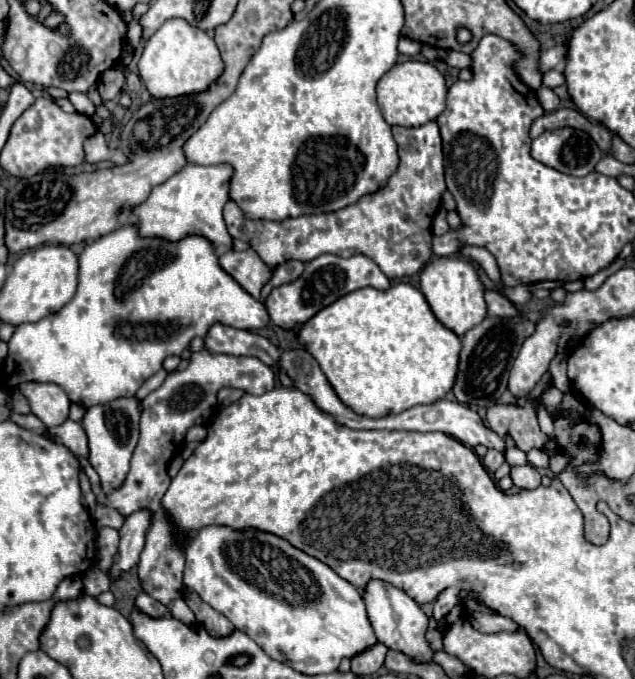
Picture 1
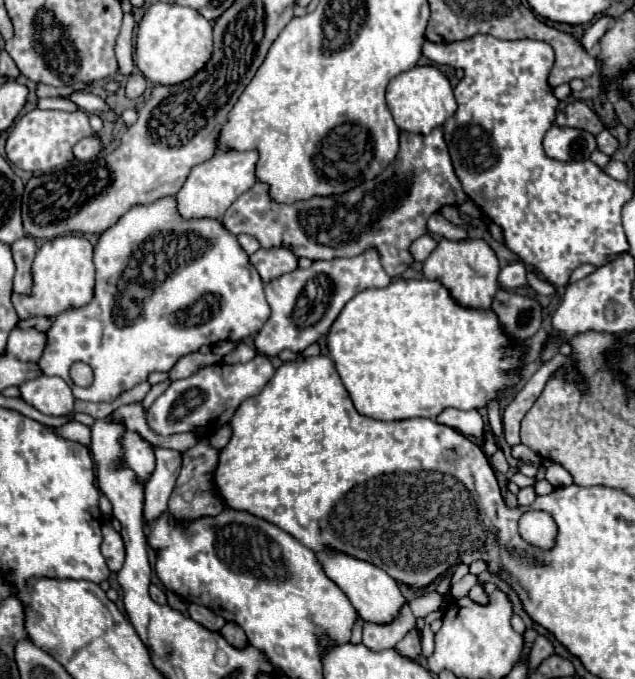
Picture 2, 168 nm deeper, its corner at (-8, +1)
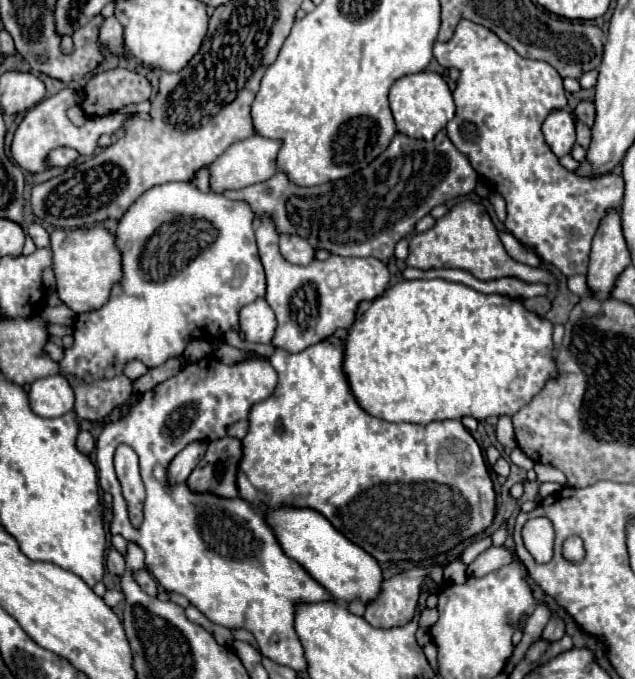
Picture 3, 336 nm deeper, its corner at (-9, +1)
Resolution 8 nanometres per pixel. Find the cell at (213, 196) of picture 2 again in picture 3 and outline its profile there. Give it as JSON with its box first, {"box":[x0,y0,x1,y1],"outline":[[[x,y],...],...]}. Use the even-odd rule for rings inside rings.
{"box":[210,134,280,194],"outline":[[[258,134],[250,136],[248,140],[234,142],[222,156],[218,156],[210,164],[210,190],[222,194],[226,190],[240,190],[250,184],[264,182],[276,174],[276,152],[280,150],[278,140],[268,140]]]}

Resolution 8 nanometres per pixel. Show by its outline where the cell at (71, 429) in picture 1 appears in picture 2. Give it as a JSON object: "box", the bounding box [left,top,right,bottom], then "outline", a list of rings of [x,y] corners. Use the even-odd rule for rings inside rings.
{"box":[57,420,91,446],"outline":[[[73,420],[73,422],[57,428],[57,432],[59,432],[63,438],[73,440],[73,442],[79,442],[79,444],[83,444],[83,446],[89,446],[89,444],[91,444],[91,430],[89,430],[89,426],[81,424],[81,422],[75,422],[75,420]]]}

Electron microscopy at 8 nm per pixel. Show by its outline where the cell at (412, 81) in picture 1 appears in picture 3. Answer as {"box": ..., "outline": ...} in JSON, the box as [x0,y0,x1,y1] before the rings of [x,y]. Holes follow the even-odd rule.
{"box":[390,72,456,140],"outline":[[[418,72],[410,76],[398,78],[392,88],[390,88],[390,110],[396,120],[398,132],[412,136],[412,138],[422,138],[422,140],[432,140],[436,132],[440,132],[456,112],[452,92],[444,78],[436,72]]]}

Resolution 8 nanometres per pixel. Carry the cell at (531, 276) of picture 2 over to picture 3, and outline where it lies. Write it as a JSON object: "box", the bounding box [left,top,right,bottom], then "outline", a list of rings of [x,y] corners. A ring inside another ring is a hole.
{"box":[502,232,540,266],"outline":[[[502,232],[502,244],[506,248],[506,252],[516,260],[516,262],[522,262],[522,264],[528,264],[528,266],[538,266],[540,260],[534,252],[528,252],[522,248],[522,244],[510,234],[510,232]]]}

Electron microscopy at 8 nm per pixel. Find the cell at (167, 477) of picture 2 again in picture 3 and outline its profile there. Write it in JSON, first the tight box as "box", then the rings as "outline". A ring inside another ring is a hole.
{"box":[166,442,206,486],"outline":[[[192,442],[182,452],[178,452],[166,470],[168,484],[174,486],[174,484],[186,482],[192,468],[196,466],[196,460],[200,460],[200,456],[204,456],[204,452],[206,452],[206,442]]]}

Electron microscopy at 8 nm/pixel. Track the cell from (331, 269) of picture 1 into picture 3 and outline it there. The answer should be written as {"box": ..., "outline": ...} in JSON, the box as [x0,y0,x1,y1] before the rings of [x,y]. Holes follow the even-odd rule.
{"box":[254,220,388,352],"outline":[[[258,220],[254,224],[254,232],[260,260],[266,270],[266,302],[278,320],[276,334],[272,338],[272,346],[276,348],[302,352],[304,348],[328,338],[334,330],[352,326],[358,302],[374,300],[388,286],[388,268],[376,258],[330,256],[324,262],[312,260],[308,266],[294,266],[278,252],[278,232],[272,220]]]}

